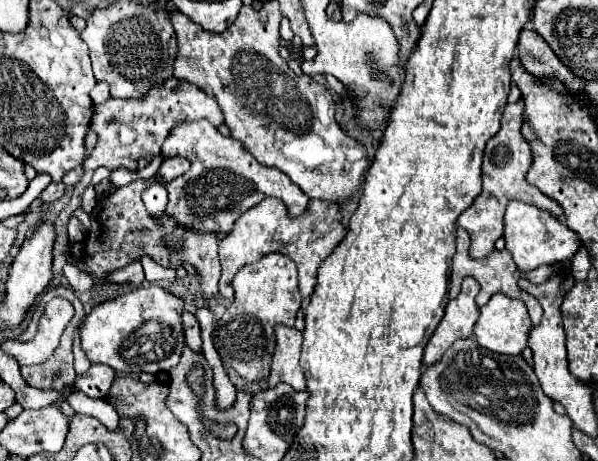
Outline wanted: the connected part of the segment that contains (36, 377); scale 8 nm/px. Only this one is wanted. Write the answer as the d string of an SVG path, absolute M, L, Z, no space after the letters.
M57 286L57 288L49 290L49 292L45 292L39 301L37 310L33 312L33 318L31 318L29 326L27 326L25 332L19 336L19 340L31 340L31 338L35 336L37 324L39 324L39 318L41 318L41 312L44 311L44 306L46 306L47 302L49 302L53 296L65 296L67 300L71 300L71 304L75 306L75 316L73 316L73 320L67 324L67 328L65 328L65 332L63 332L63 336L61 336L61 342L59 342L57 350L53 352L53 356L51 356L47 362L43 362L43 364L37 364L37 366L23 366L23 368L21 368L21 374L23 374L23 378L25 378L31 386L35 386L35 388L41 388L41 390L55 388L55 390L61 390L61 392L69 394L69 392L73 392L73 388L75 388L75 386L73 386L73 382L75 382L75 368L73 368L73 352L71 352L73 330L75 330L75 326L85 318L85 310L83 310L83 304L81 304L79 298L77 298L77 294L75 294L71 288L63 288L63 286Z

